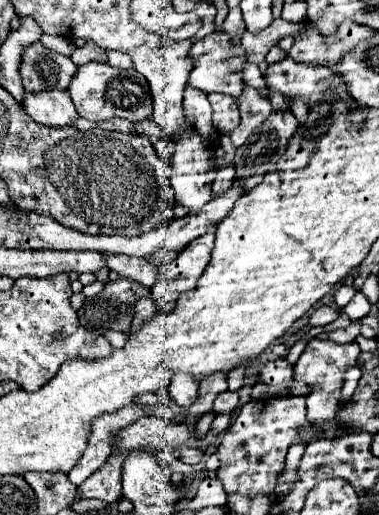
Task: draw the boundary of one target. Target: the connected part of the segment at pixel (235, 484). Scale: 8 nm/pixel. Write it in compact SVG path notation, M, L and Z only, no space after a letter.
M302 395L252 399L240 409L216 449L216 457L220 459L216 479L222 481L228 495L270 493L274 491L276 477L282 471L282 461L286 459L288 447L298 439L308 441L316 435L320 435L320 425L308 421Z

